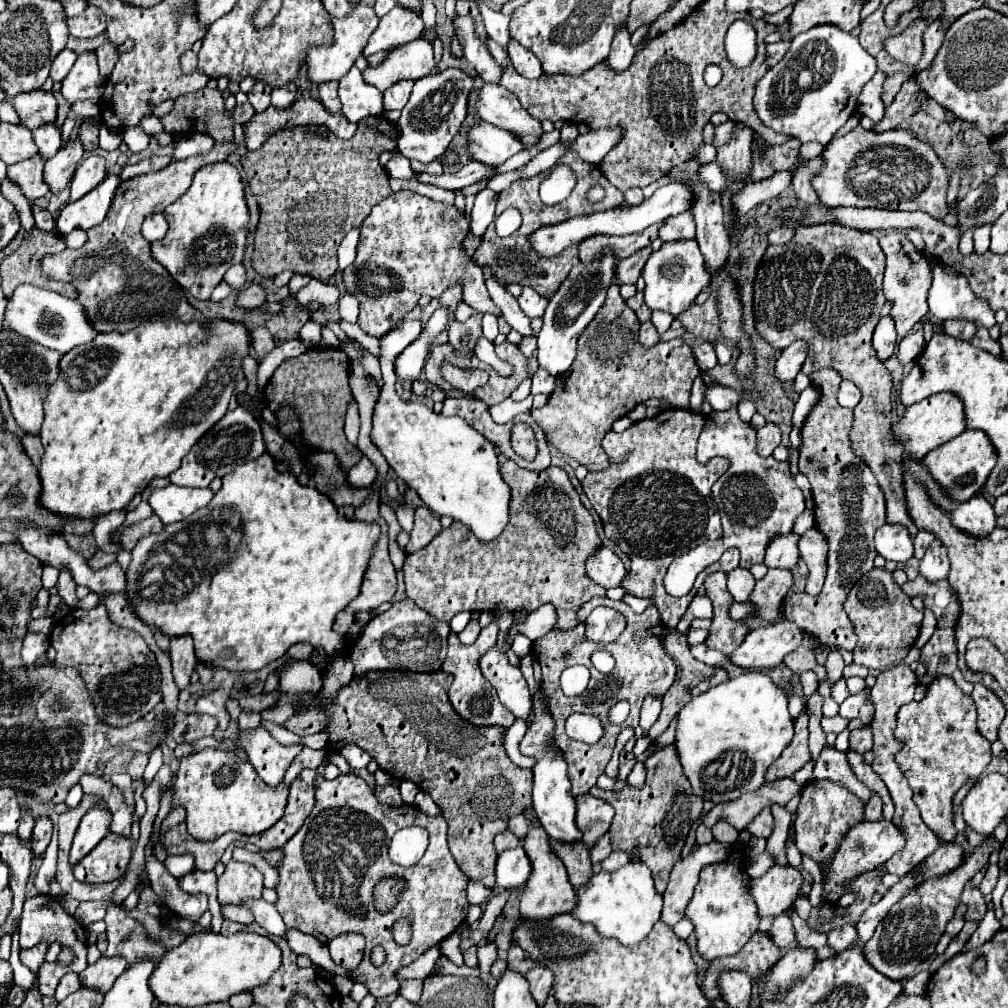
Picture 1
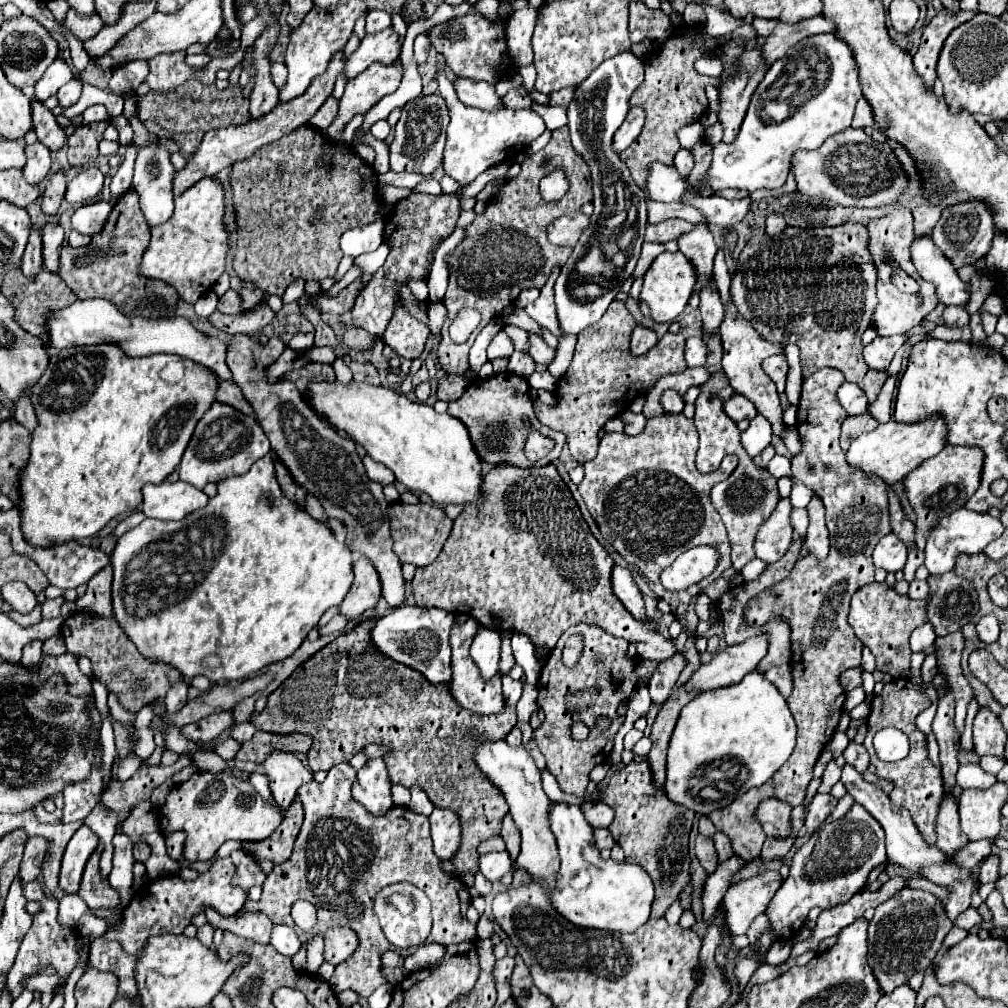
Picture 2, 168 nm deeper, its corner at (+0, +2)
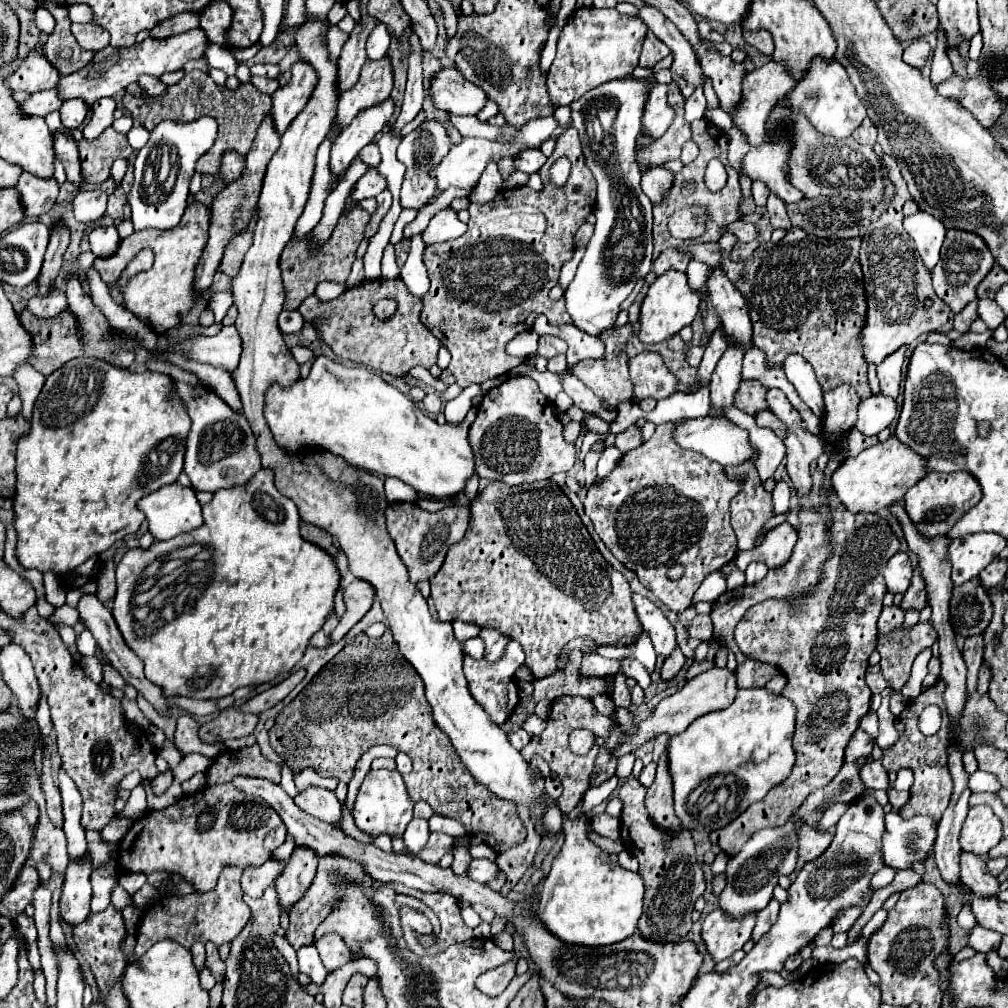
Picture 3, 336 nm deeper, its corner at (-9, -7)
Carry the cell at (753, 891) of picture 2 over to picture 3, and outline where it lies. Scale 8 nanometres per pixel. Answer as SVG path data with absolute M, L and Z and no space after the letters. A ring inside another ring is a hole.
M717 908L709 912L703 920L701 938L713 960L721 962L743 948L743 944L751 938L753 926L755 914L749 914L745 920L727 920L723 912Z

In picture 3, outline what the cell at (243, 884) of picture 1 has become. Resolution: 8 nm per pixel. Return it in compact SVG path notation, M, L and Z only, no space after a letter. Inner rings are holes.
M225 868L219 884L215 890L199 894L199 896L163 896L159 898L151 908L147 908L147 912L143 914L143 920L139 924L137 930L137 946L135 946L135 956L141 958L157 940L175 940L181 946L185 946L187 950L195 944L195 942L213 942L217 948L225 942L231 942L241 930L243 924L247 924L251 910L249 906L243 902L243 892L239 886L239 878L241 878L241 870L239 868Z

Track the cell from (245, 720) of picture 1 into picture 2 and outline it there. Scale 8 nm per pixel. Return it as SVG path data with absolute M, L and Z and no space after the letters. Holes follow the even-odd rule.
M238 723L238 725L234 725L230 737L236 739L236 741L240 741L240 743L244 743L244 741L250 739L254 733L256 733L256 727L254 727L252 723Z

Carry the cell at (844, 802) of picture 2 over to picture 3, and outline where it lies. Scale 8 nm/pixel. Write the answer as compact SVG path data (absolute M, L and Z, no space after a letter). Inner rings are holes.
M799 824L799 860L803 862L811 862L815 858L819 858L827 846L831 844L833 836L825 830L815 830L815 828L809 828L805 824Z

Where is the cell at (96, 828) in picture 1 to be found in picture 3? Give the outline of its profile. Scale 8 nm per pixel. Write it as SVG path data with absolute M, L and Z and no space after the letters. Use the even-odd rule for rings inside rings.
M87 856L83 860L73 860L67 866L59 906L61 906L61 918L71 926L81 924L81 920L87 920L87 916L89 916L91 870L93 870L93 866Z

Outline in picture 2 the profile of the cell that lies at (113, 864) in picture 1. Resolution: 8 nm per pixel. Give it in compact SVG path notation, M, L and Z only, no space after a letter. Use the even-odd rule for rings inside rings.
M99 841L96 850L90 855L90 859L88 859L86 867L84 867L82 883L80 883L80 889L78 889L78 895L92 909L116 907L120 903L120 893L100 873L100 865L98 865L100 863L100 853L102 853L101 841Z

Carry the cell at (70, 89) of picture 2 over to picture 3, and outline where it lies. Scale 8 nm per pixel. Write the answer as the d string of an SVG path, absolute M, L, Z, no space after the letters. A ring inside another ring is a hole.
M67 100L61 106L61 122L67 130L75 130L83 124L85 114L87 114L87 104L83 104L83 100Z

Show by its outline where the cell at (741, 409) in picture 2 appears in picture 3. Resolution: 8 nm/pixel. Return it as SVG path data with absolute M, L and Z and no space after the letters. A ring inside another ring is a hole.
M763 410L763 412L759 412L759 414L755 416L755 422L757 422L757 426L771 428L779 438L787 436L787 426L785 426L785 424L771 412L771 410Z

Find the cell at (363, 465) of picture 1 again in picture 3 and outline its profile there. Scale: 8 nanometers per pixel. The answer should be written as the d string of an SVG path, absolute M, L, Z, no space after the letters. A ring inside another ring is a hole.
M385 478L385 492L389 502L417 502L419 494L397 478Z

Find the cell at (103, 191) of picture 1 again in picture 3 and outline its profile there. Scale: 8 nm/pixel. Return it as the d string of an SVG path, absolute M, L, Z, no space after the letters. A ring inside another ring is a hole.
M107 226L107 228L95 228L89 234L89 242L91 242L91 252L97 258L109 258L117 252L119 248L119 234L115 226Z

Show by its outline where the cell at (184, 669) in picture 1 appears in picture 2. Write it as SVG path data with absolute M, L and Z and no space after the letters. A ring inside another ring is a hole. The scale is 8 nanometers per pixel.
M180 679L178 683L174 683L174 687L170 687L170 691L166 693L166 709L168 711L178 711L184 703L186 703L186 697L188 697L188 683L184 679Z

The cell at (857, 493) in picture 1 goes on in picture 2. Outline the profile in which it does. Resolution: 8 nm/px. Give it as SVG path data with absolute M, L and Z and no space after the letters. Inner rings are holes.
M830 367L818 369L816 373L812 373L810 377L804 379L802 399L798 405L798 423L796 423L796 429L798 429L798 435L802 441L802 451L792 457L794 479L798 479L806 487L810 487L822 499L822 503L826 507L826 527L830 533L830 555L820 563L812 555L806 555L804 559L800 559L796 563L792 573L782 583L778 583L770 591L754 597L746 609L746 619L750 625L764 625L776 613L780 617L784 617L790 625L790 631L792 631L790 641L792 641L792 651L794 651L790 667L792 667L792 675L794 675L794 691L788 697L788 707L790 707L790 711L796 719L796 725L798 725L798 743L796 743L796 749L790 755L790 759L762 787L754 787L754 789L746 791L728 807L712 811L712 815L708 815L712 819L712 823L716 825L716 829L732 839L734 851L740 857L744 857L746 861L754 861L760 857L760 849L766 839L766 833L762 831L760 823L754 819L754 809L758 807L758 803L766 797L778 797L778 799L790 803L792 807L800 805L804 799L806 787L812 779L812 769L818 761L818 755L824 749L824 745L830 741L830 737L838 725L838 719L844 709L844 699L846 699L846 693L840 687L838 679L840 679L842 671L846 671L850 667L858 667L860 657L862 657L862 643L854 635L852 627L848 625L850 597L854 595L854 591L858 587L874 581L874 563L872 563L870 555L872 555L876 543L886 533L890 533L886 485L880 479L866 479L866 475L862 475L862 471L854 471L854 467L850 467L850 463L846 463L846 455L840 449L840 427L842 427L844 419L848 417L848 413L844 411L844 407L838 403L838 397L836 397L836 389L842 383L844 383L844 375L840 371L830 369Z

